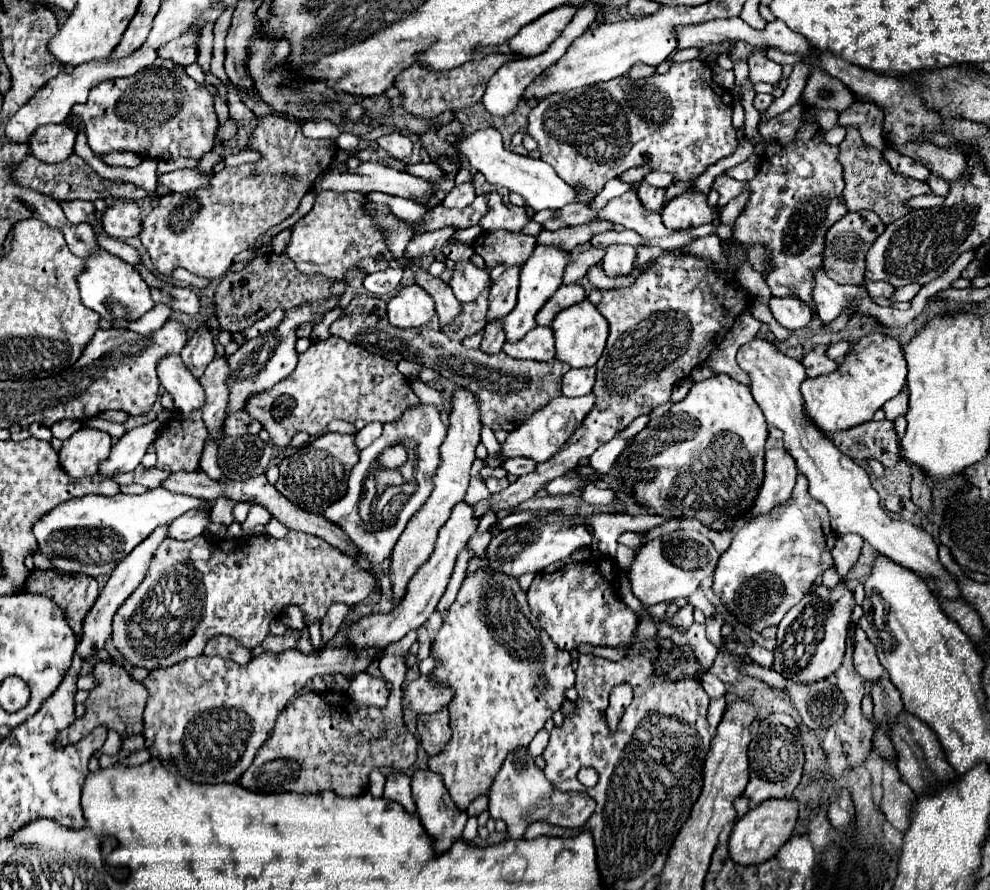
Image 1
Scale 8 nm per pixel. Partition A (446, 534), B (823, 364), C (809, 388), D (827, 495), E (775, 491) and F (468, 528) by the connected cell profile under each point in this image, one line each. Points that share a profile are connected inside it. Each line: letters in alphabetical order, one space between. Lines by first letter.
A F
B
C
D
E

